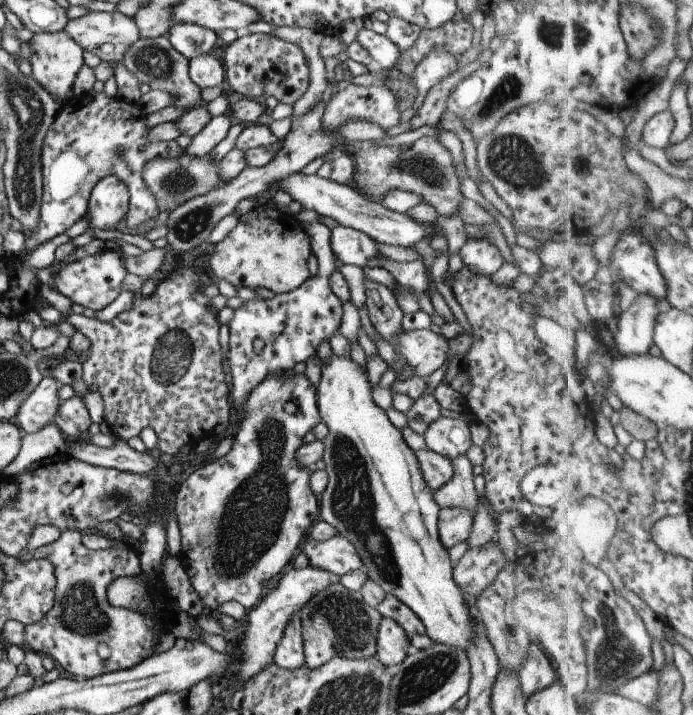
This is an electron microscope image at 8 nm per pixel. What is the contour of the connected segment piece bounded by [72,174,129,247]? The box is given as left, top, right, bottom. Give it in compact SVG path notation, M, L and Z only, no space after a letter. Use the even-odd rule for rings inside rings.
M114 174L100 179L92 189L91 197L89 198L89 206L85 215L89 222L88 228L84 234L72 239L72 244L75 247L89 244L93 239L96 239L93 235L95 229L114 230L115 225L127 217L128 211L129 190L127 184L118 176L114 176Z

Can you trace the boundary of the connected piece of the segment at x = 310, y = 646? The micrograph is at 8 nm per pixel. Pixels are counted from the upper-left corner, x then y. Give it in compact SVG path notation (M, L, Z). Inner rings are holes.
M340 582L330 584L308 600L308 604L300 610L299 618L304 660L308 668L318 668L335 656L364 660L376 654L377 634L382 617L378 610L364 602L361 591L348 590Z

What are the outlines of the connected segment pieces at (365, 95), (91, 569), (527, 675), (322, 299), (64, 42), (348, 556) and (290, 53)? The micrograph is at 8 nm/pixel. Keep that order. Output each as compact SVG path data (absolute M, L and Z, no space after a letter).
M352 83L344 90L340 90L340 92L332 95L330 102L325 105L321 126L324 126L325 130L334 132L334 130L338 131L338 128L344 122L358 118L358 120L368 120L368 122L374 122L374 124L382 126L383 129L388 129L399 124L401 119L400 113L398 96L390 88L386 88L385 84L382 86L360 86Z
M66 528L60 530L60 533L58 540L32 551L34 559L46 559L52 564L56 576L56 596L54 606L48 614L44 614L39 621L25 626L22 646L40 655L50 656L56 667L70 678L84 676L91 679L104 673L129 669L154 655L160 636L166 630L170 630L175 615L175 604L172 603L169 593L164 590L164 586L152 584L148 580L148 592L152 600L150 600L150 610L146 614L140 614L136 610L116 608L108 602L107 590L113 580L121 577L136 578L142 574L138 552L120 548L92 551L82 544L83 534L78 530Z
M536 642L530 644L529 653L519 670L519 680L525 698L548 688L557 680L556 672L541 644Z
M310 223L306 234L310 236L312 252L319 263L319 272L306 282L284 294L275 294L272 299L244 301L234 309L234 318L229 322L229 365L232 373L230 398L234 406L248 400L250 392L274 372L294 368L298 362L306 362L322 342L328 342L340 328L343 303L330 289L330 276L336 272L336 260L331 247L330 228L322 223Z
M66 30L33 34L28 44L32 46L32 54L30 54L29 61L32 67L31 74L36 82L50 96L53 96L57 100L67 101L66 96L72 90L78 71L84 65L82 57L83 48L66 34Z
M342 535L323 541L310 537L300 551L308 557L310 566L321 568L339 577L356 570L367 572L364 560L356 552L356 548Z
M252 33L238 37L226 48L223 67L233 92L262 104L267 98L274 96L279 103L294 106L310 84L309 68L300 46L270 33Z

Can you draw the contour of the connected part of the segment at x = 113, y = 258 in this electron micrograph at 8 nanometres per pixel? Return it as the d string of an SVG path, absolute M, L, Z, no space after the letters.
M104 248L99 253L57 267L52 276L55 288L70 298L75 306L94 311L106 308L118 298L122 290L122 282L126 278L125 258L120 253L121 251Z

